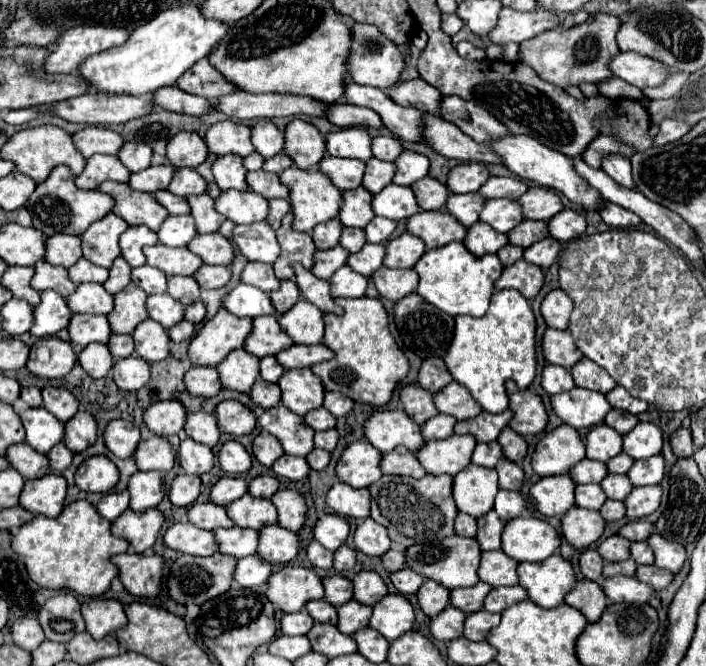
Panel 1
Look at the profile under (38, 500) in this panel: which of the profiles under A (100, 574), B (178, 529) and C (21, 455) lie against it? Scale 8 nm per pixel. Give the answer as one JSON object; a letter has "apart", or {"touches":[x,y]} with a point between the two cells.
{"A":{"touches":[51,516]},"B":"apart","C":{"touches":[39,477]}}

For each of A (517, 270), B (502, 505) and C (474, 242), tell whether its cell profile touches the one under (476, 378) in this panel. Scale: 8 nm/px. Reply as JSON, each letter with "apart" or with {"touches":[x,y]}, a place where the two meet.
{"A":{"touches":[517,290]},"B":"apart","C":"apart"}

